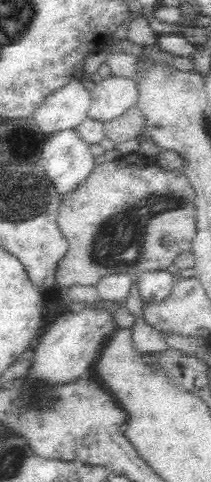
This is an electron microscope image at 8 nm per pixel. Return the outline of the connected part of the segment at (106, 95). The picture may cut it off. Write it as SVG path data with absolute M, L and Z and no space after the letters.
M108 73L95 84L90 92L88 117L102 122L116 118L136 106L137 90L135 79Z

